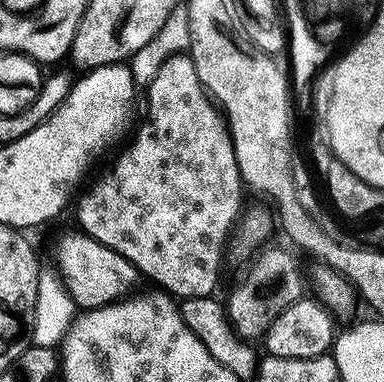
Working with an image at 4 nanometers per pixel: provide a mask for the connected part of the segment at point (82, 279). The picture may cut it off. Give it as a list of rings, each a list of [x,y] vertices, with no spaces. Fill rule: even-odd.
[[[83,234],[66,236],[61,240],[56,248],[56,264],[60,267],[56,267],[60,280],[72,296],[77,309],[84,312],[93,312],[129,299],[142,283],[140,272],[130,262],[126,262],[126,258]]]

